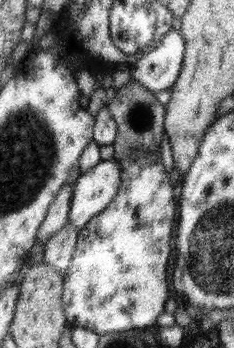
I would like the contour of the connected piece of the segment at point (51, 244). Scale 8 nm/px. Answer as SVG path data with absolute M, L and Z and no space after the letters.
M66 224L57 235L49 237L49 240L44 243L45 253L43 253L42 261L47 266L53 266L53 268L59 270L59 274L63 276L69 270L69 264L73 259L79 231L73 225Z

